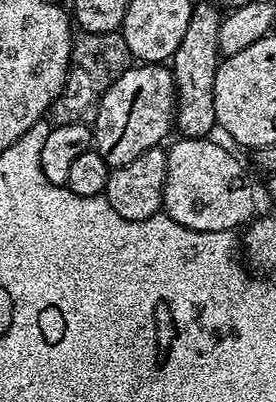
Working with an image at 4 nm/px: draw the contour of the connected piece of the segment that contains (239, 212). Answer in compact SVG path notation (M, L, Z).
M210 136L179 137L178 142L169 143L162 210L172 220L176 220L176 224L184 224L184 228L200 232L237 231L255 217L254 186L241 160L212 139Z

